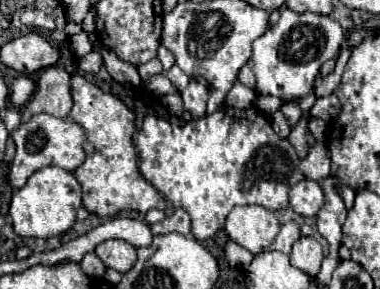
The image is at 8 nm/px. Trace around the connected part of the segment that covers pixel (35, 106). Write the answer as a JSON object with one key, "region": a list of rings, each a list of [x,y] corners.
{"region":[[[47,67],[37,83],[37,91],[31,101],[23,107],[23,121],[29,121],[37,113],[51,113],[67,117],[73,107],[71,97],[71,75],[61,67]]]}

